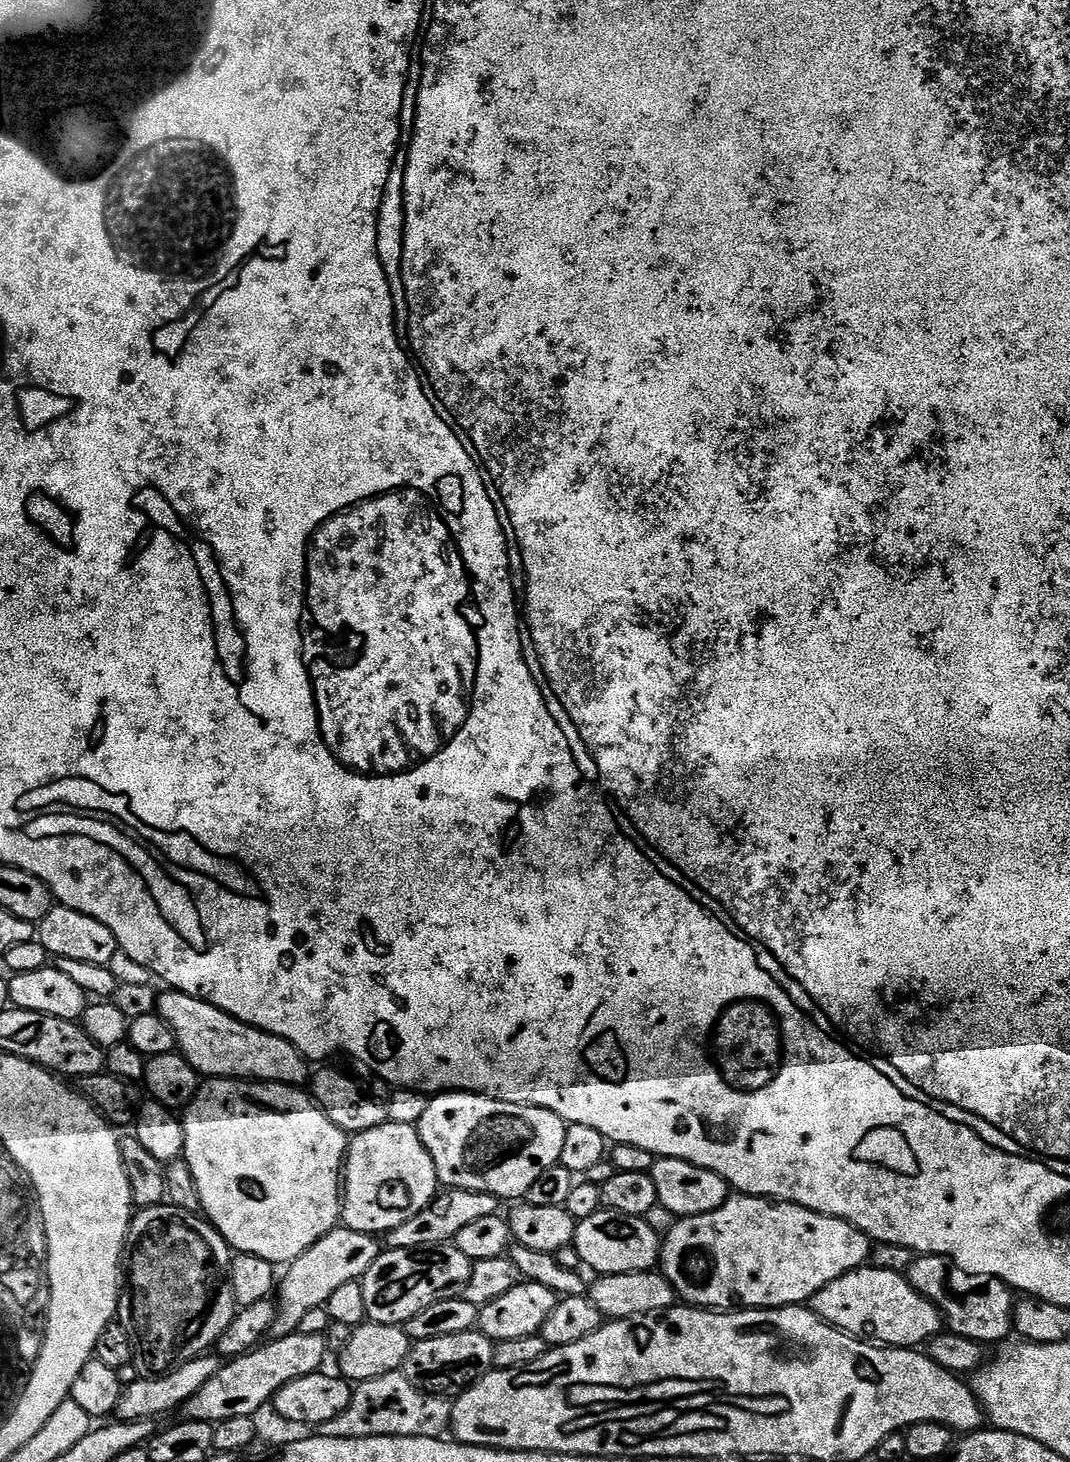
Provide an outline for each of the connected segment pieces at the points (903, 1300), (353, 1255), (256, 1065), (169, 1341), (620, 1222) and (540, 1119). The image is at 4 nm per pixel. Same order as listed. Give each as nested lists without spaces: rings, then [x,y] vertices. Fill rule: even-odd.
[[[871,1266],[855,1268],[822,1286],[822,1290],[812,1296],[810,1308],[819,1320],[849,1336],[889,1348],[919,1349],[942,1330],[940,1311],[914,1290],[907,1275]]]
[[[343,1226],[331,1228],[310,1250],[306,1250],[298,1259],[287,1265],[288,1272],[279,1277],[278,1295],[275,1297],[276,1317],[272,1323],[271,1335],[273,1337],[289,1336],[292,1332],[300,1331],[302,1317],[310,1310],[325,1307],[334,1294],[346,1282],[363,1280],[366,1270],[374,1266],[382,1251],[375,1235],[370,1232],[350,1230]],[[280,1292],[280,1297],[279,1296]]]
[[[164,990],[159,993],[156,1012],[167,1022],[170,1030],[174,1030],[176,1047],[180,1055],[186,1058],[186,1062],[190,1062],[190,1066],[194,1066],[194,1070],[199,1072],[201,1077],[231,1078],[293,1086],[304,1086],[309,1083],[309,1061],[304,1059],[303,1054],[293,1044],[286,1042],[286,1038],[243,1024],[238,1018],[234,1018],[229,1012],[223,1012],[221,1008],[216,1008],[213,1004],[207,1004],[206,1001],[194,998],[185,992]]]
[[[171,1202],[141,1208],[133,1215],[126,1245],[126,1280],[132,1283],[133,1292],[129,1296],[127,1293],[126,1308],[128,1304],[128,1316],[132,1319],[128,1328],[131,1363],[141,1378],[162,1376],[187,1360],[215,1349],[238,1311],[232,1284],[226,1278],[233,1255],[233,1249],[228,1247],[222,1234],[207,1219],[195,1212],[175,1208]]]
[[[607,1210],[579,1221],[574,1241],[583,1267],[593,1268],[593,1273],[601,1276],[653,1271],[660,1263],[661,1243],[661,1233],[650,1230],[643,1216],[627,1216]]]
[[[459,1090],[433,1095],[418,1131],[422,1146],[426,1146],[434,1162],[436,1179],[445,1189],[485,1192],[511,1202],[527,1197],[542,1170],[560,1163],[562,1142],[566,1138],[564,1119],[550,1110]]]

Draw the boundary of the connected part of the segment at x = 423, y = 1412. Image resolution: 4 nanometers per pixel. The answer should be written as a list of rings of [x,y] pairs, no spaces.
[[[403,1371],[387,1372],[378,1378],[359,1381],[352,1389],[350,1406],[346,1406],[338,1418],[326,1424],[324,1432],[334,1438],[389,1436],[439,1440],[451,1427],[452,1405],[447,1397],[418,1390],[418,1386],[414,1386]]]

